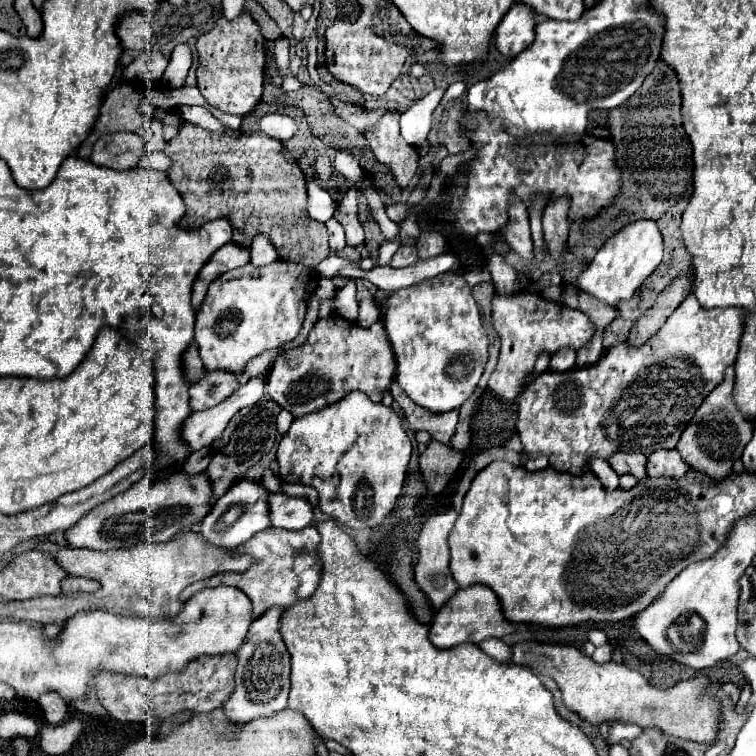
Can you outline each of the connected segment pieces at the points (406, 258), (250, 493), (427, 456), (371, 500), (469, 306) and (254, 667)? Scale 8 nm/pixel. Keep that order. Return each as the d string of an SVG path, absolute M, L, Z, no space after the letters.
M403 244L403 246L395 252L395 256L393 256L393 260L391 260L391 266L393 266L393 268L403 268L403 266L411 266L411 264L415 264L415 262L419 262L417 248Z
M239 480L237 484L233 484L233 488L229 488L229 492L225 492L225 496L221 496L211 514L205 516L203 524L201 524L201 534L215 546L221 548L237 548L243 542L247 542L253 534L267 530L271 526L269 520L269 490L261 484L261 482L253 482L253 480Z
M431 440L427 444L425 452L419 456L419 466L425 482L431 488L431 494L439 494L447 486L447 482L451 480L461 462L463 462L461 450L445 446L437 440Z
M349 392L345 400L321 408L309 416L295 418L289 432L277 446L279 476L285 482L309 484L319 492L319 508L335 522L349 528L367 528L381 524L395 506L401 494L407 464L411 456L411 442L403 430L397 412L385 404L373 404L363 392Z
M443 272L409 288L395 290L387 300L385 330L397 360L397 382L405 390L405 394L429 412L441 414L461 408L461 404L473 394L481 380L489 346L489 338L481 324L479 308L471 296L471 286L465 282L465 278L455 272Z
M271 608L269 612L265 612L265 616L259 616L251 624L245 644L237 650L239 666L235 672L235 690L229 700L221 706L225 718L231 724L247 724L255 718L269 718L275 716L275 712L287 708L291 658L279 632L281 612L281 608Z

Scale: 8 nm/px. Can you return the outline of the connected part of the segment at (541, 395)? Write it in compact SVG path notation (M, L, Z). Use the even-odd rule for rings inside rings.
M689 294L681 306L665 320L665 324L659 328L659 332L649 338L643 346L629 346L627 342L621 342L613 348L607 350L605 358L601 358L597 364L593 366L585 366L585 368L577 368L577 370L567 370L567 372L545 372L537 378L533 378L527 388L519 394L517 404L519 404L519 422L517 422L517 430L519 430L519 438L523 442L523 450L527 452L529 458L539 458L539 456L549 456L549 466L557 468L557 470L565 470L571 474L581 474L585 470L589 470L587 460L589 458L609 458L613 452L647 452L649 450L659 450L659 448L675 448L675 444L679 442L685 426L689 424L689 420L693 418L693 414L697 412L697 408L703 404L703 400L709 396L709 392L723 380L725 368L729 364L735 362L737 352L739 352L739 340L743 336L745 330L745 318L747 312L743 308L727 308L727 310L705 310L699 306L697 298L693 294Z

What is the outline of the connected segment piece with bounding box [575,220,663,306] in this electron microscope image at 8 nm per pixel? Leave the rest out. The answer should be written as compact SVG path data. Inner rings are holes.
M637 220L627 224L617 236L611 236L603 248L597 252L589 268L575 280L575 286L589 292L597 300L615 306L619 300L629 300L635 290L645 282L645 278L661 264L663 258L663 238L657 222Z

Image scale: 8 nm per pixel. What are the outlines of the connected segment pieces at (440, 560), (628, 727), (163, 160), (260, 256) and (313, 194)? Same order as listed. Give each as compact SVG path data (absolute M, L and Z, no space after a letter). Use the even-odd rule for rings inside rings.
M447 510L443 514L437 514L437 516L431 516L419 538L417 538L417 548L419 548L419 560L415 564L415 582L417 586L421 588L421 592L429 598L429 602L433 604L435 610L439 610L455 592L457 592L457 582L453 580L451 576L451 570L449 570L449 546L447 546L447 540L449 540L449 534L453 530L453 524L457 520L457 514L453 510Z
M617 720L611 724L607 746L621 744L621 740L635 740L639 734L641 734L641 728L637 724L621 724L621 720Z
M145 150L145 154L141 156L141 166L143 168L153 168L159 172L165 172L169 168L169 158L163 152L155 152L155 150Z
M257 234L253 238L253 244L251 244L251 262L255 266L265 266L265 264L271 264L275 260L277 260L277 252L275 252L271 240L267 236Z
M309 182L307 190L309 190L309 204L307 204L309 218L319 220L319 222L327 220L327 218L333 218L335 200L331 198L331 194L325 188L317 186L315 182Z

